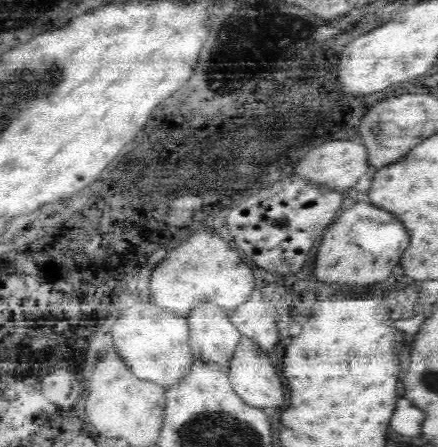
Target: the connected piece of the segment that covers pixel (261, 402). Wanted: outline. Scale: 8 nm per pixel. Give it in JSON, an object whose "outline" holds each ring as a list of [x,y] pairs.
{"outline":[[[241,335],[237,340],[232,358],[227,364],[229,380],[236,393],[240,395],[250,406],[258,408],[270,408],[282,404],[282,384],[276,374],[276,366],[270,359],[263,346],[258,345],[254,339]]]}

